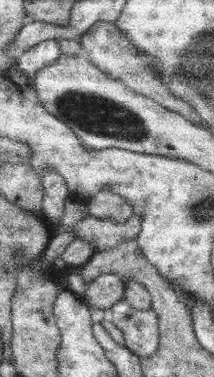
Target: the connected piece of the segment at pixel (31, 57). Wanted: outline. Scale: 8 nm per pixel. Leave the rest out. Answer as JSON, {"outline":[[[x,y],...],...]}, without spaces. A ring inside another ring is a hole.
{"outline":[[[46,39],[27,48],[17,58],[17,67],[25,75],[33,77],[41,68],[51,65],[61,57],[63,54],[56,40]]]}

